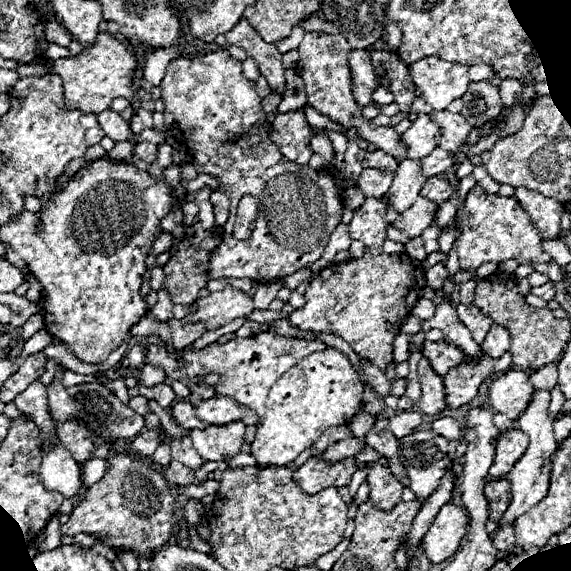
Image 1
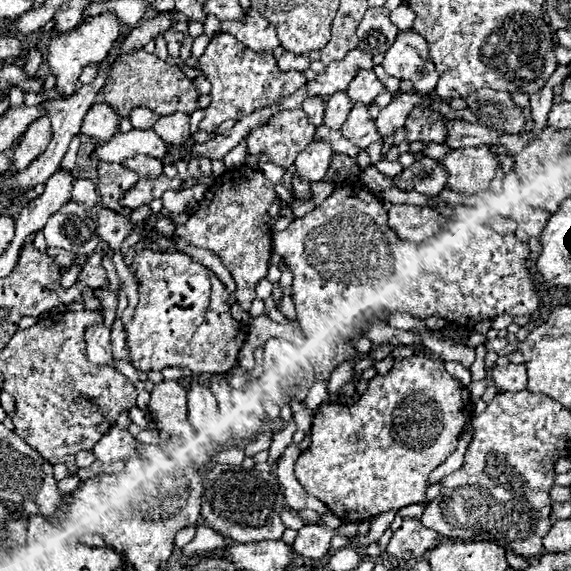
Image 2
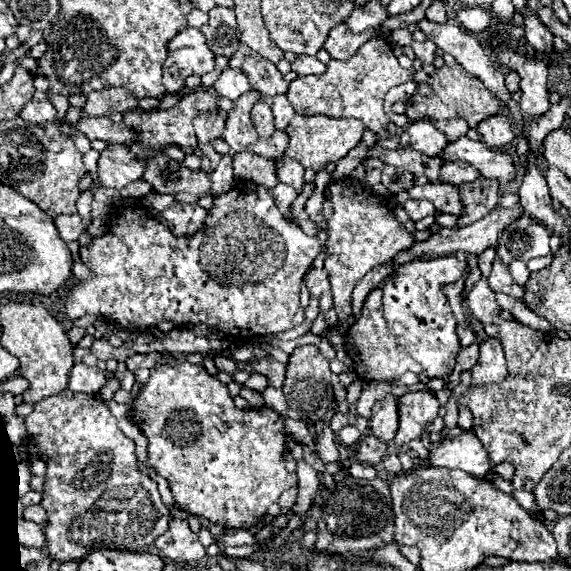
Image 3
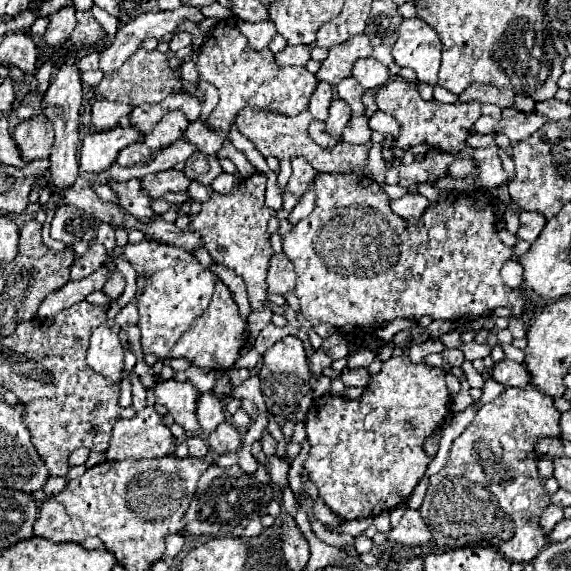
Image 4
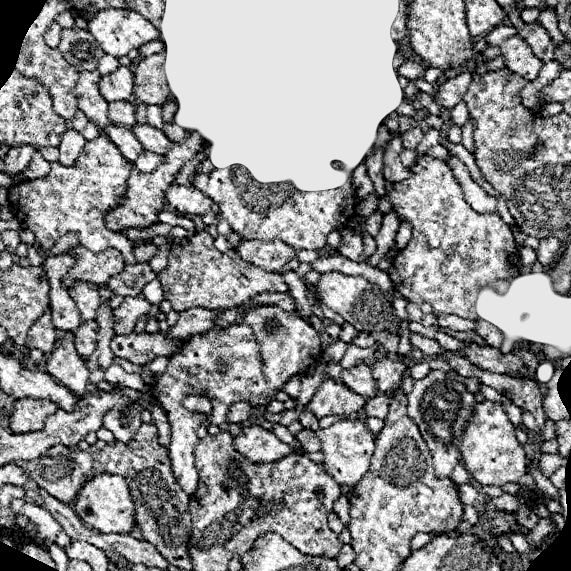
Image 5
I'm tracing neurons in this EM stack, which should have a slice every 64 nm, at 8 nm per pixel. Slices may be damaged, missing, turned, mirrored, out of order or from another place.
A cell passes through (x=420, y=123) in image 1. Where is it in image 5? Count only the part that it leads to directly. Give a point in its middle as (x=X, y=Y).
(x=120, y=85)

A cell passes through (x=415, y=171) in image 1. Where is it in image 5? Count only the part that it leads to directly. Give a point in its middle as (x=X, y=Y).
(x=189, y=198)

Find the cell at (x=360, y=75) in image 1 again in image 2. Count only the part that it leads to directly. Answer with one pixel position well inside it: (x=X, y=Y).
(x=459, y=134)

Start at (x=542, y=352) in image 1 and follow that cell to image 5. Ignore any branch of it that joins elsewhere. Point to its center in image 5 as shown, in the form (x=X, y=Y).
(x=20, y=296)

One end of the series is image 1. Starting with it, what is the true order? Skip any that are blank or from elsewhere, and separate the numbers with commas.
1, 2, 3, 4, 5

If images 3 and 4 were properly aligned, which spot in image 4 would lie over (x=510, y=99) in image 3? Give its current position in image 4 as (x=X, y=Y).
(x=92, y=84)

